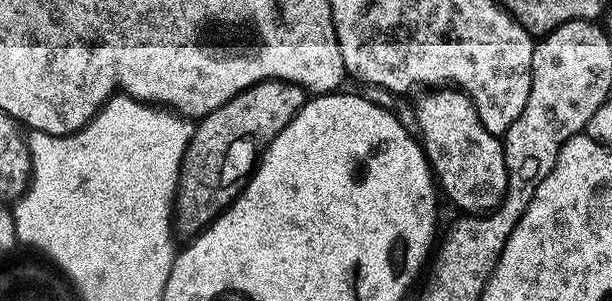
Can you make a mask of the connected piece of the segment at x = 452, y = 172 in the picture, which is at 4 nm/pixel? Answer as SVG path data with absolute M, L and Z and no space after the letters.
M444 86L439 90L428 90L424 97L416 104L416 124L420 127L419 135L423 140L423 150L428 155L428 162L432 166L432 174L439 191L448 195L448 200L464 214L483 214L495 212L496 207L508 189L508 175L506 174L506 158L501 137L490 134L486 126L478 118L478 110L472 105L472 100L465 92L453 90Z

